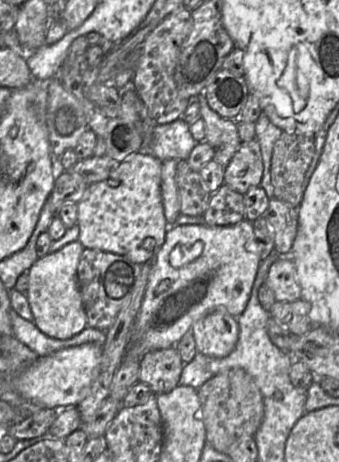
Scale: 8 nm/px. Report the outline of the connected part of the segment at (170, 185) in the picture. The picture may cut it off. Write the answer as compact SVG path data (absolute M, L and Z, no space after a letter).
M167 159L161 168L161 196L165 219L169 226L175 225L180 212L180 199L176 184L177 160Z

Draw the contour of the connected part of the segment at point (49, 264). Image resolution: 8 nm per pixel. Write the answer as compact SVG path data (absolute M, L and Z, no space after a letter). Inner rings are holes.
M79 240L66 244L53 253L38 258L29 269L29 286L26 292L34 323L49 337L69 339L87 326L87 315L83 306L77 278L77 268L84 246Z

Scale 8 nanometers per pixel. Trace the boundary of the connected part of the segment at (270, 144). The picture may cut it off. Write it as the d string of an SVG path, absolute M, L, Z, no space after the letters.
M263 111L255 122L255 130L263 158L263 175L260 186L265 190L267 197L270 199L273 197L273 186L270 176L272 152L275 142L283 131L275 126Z

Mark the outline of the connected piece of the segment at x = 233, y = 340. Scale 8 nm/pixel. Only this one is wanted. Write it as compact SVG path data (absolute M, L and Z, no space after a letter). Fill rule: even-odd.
M224 308L204 315L191 327L197 351L213 358L224 358L235 348L239 337L237 318Z

